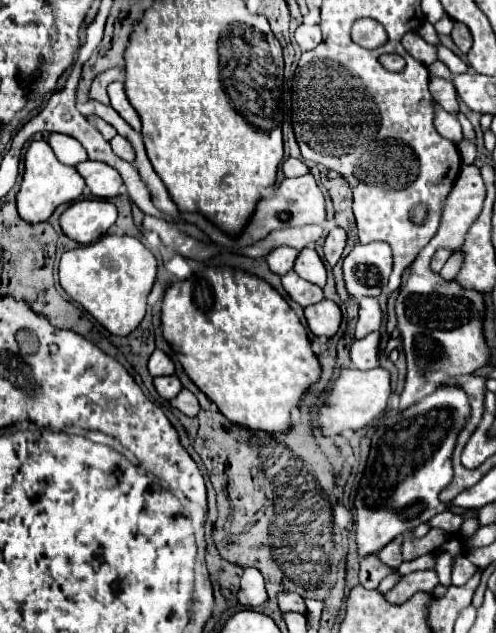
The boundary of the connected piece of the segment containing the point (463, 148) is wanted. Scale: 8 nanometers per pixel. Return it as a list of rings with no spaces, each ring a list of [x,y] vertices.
[[[462,139],[460,145],[458,145],[458,149],[460,149],[460,155],[462,155],[462,161],[466,165],[470,165],[474,161],[474,157],[476,157],[476,143],[468,141],[468,139]]]

